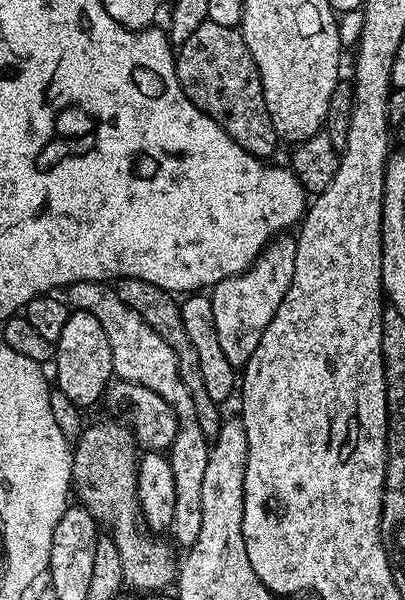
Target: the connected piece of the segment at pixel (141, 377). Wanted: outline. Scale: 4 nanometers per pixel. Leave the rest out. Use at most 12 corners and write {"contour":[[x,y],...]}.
{"contour":[[109,283],[65,289],[104,326],[114,376],[174,412],[169,535],[200,534],[208,441],[172,346]]}

